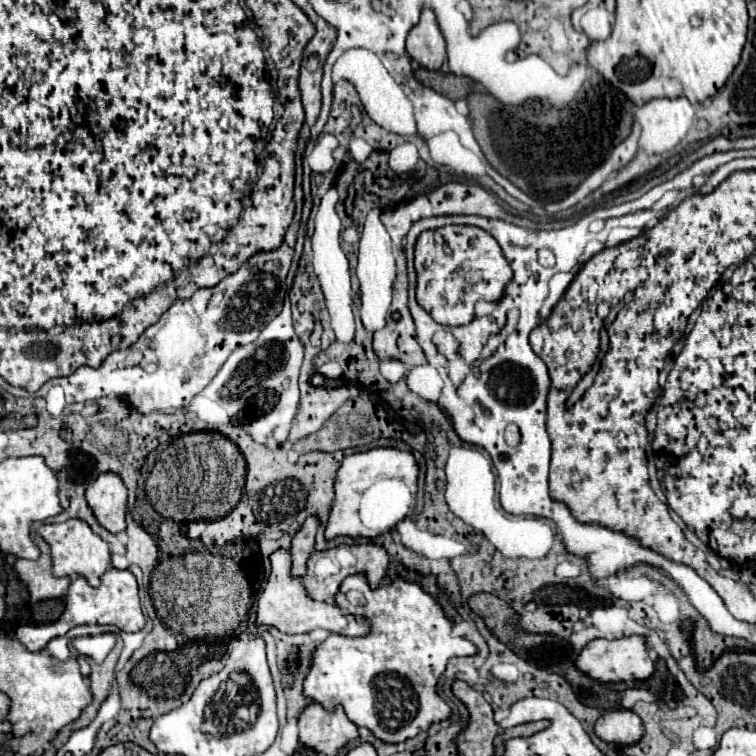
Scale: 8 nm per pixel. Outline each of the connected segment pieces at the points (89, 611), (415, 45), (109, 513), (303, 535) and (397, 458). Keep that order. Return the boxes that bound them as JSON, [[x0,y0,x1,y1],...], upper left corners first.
[[15,569,145,651],[407,19,447,69],[87,473,127,533],[291,515,319,577],[325,447,419,539]]

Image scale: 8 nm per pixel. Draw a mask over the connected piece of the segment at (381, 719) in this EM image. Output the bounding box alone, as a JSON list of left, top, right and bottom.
[303,575,477,743]

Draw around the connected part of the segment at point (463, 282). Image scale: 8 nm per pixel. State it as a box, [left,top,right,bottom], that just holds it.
[415,225,513,325]

